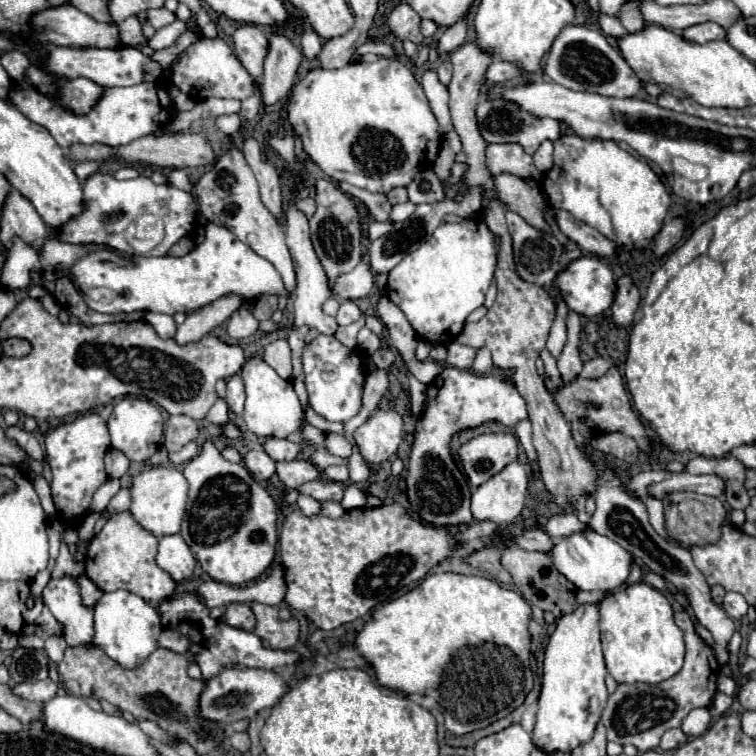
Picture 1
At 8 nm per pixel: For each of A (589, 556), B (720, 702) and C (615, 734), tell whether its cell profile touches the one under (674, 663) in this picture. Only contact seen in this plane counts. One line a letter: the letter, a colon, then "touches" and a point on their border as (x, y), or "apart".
A: touches (616, 589)
B: apart
C: touches (683, 659)

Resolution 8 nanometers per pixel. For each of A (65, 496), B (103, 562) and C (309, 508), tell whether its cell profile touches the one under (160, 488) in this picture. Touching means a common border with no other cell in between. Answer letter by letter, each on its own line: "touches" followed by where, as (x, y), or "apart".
A: apart
B: touches (142, 526)
C: apart

